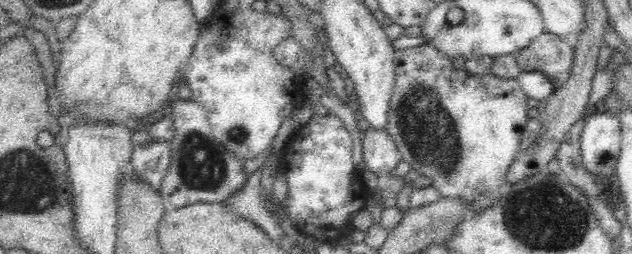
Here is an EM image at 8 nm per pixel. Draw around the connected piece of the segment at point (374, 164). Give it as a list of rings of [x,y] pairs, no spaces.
[[[372,129],[364,132],[362,139],[362,156],[366,168],[378,176],[390,176],[401,160],[391,135],[384,130]]]

